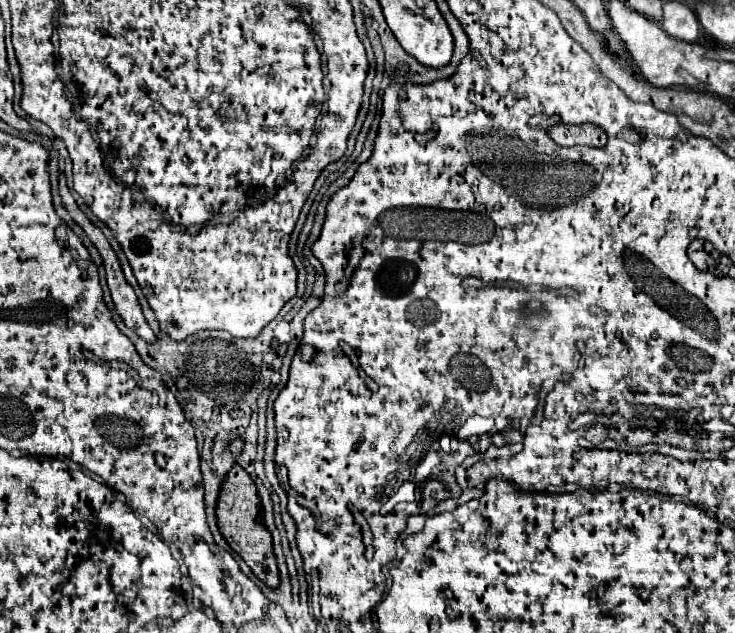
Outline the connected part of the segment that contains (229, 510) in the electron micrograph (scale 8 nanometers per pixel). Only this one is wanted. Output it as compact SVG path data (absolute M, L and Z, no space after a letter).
M240 465L232 467L232 471L226 477L226 485L222 485L216 515L218 515L218 529L222 537L228 541L228 545L246 561L246 565L252 569L252 573L260 581L264 581L270 589L276 589L280 585L280 573L278 573L276 555L272 549L272 535L264 525L262 501L258 497L256 485L252 477Z

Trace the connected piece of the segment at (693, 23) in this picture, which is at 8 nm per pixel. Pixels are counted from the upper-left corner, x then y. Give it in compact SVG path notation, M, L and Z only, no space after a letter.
M668 1L664 5L664 19L662 19L664 31L680 41L696 41L700 33L700 23L696 13L680 1Z

